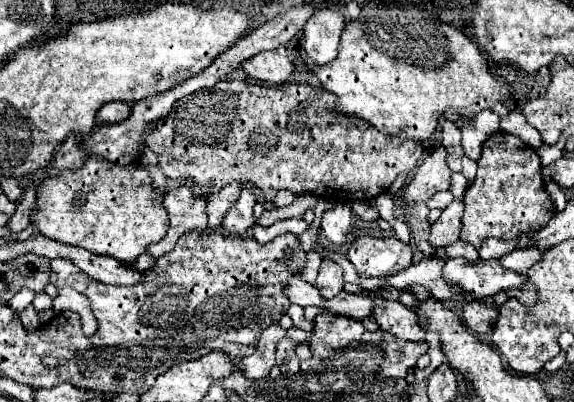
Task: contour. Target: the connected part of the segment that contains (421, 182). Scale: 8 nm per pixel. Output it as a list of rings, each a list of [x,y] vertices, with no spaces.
[[[439,148],[433,154],[423,160],[423,164],[415,170],[413,180],[405,186],[403,198],[407,206],[413,206],[415,202],[427,202],[435,192],[447,190],[451,180],[451,168],[447,166],[445,150]]]

